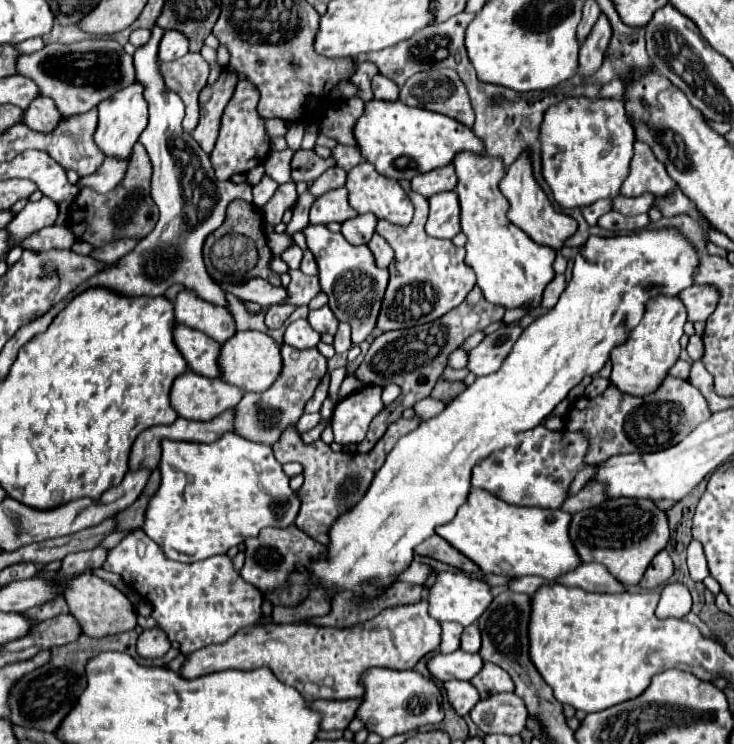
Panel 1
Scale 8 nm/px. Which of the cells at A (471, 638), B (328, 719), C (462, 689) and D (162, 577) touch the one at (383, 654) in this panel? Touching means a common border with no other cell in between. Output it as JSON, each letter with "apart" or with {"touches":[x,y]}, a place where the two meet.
{"A":"apart","B":{"touches":[334,699]},"C":"apart","D":{"touches":[226,639]}}

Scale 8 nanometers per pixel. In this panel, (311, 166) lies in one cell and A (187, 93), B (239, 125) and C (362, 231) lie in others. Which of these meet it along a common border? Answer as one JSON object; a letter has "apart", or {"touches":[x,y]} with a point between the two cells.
{"A":"apart","B":"apart","C":"apart"}

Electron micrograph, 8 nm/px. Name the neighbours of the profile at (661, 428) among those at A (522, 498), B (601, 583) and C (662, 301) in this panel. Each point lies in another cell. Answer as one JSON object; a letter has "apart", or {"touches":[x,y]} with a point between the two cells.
{"A":{"touches":[584,438]},"B":"apart","C":{"touches":[635,394]}}

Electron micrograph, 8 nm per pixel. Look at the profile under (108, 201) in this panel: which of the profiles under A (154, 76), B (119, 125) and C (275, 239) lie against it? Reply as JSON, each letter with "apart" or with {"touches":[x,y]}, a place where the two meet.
{"A":{"touches":[149,188]},"B":{"touches":[132,149]},"C":"apart"}

